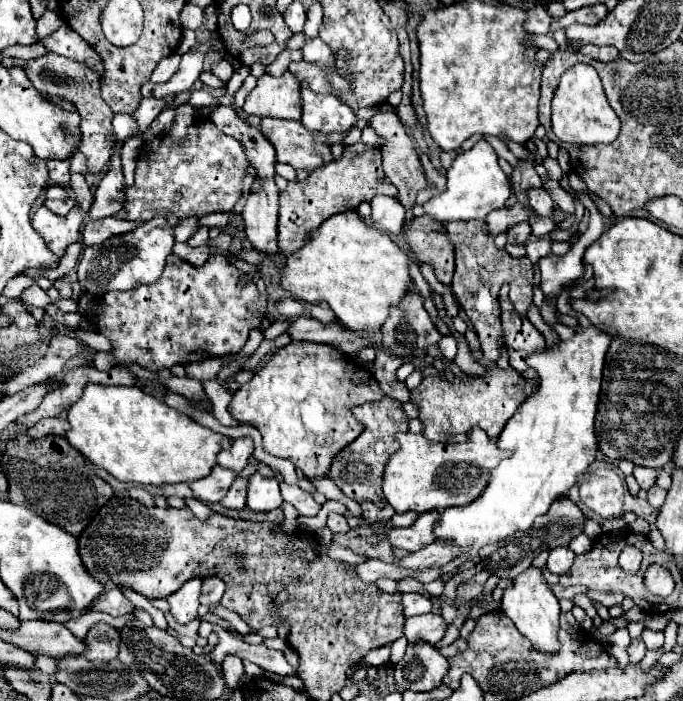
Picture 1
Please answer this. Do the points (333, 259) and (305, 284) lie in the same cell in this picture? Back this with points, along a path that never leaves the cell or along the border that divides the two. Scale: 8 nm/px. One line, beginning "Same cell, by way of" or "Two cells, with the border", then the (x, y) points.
Same cell, by way of (323, 267), (313, 278)

